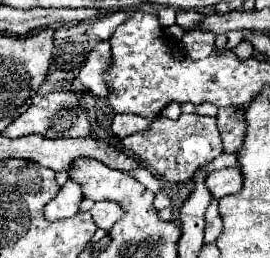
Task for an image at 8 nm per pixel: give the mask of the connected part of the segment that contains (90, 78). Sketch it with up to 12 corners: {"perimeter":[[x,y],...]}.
{"perimeter":[[100,41],[80,71],[80,81],[106,99],[102,77],[110,43]]}

